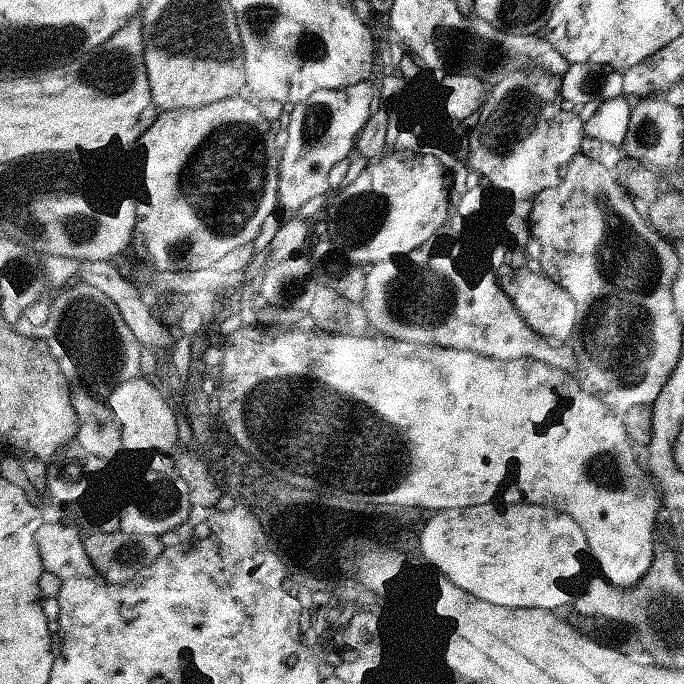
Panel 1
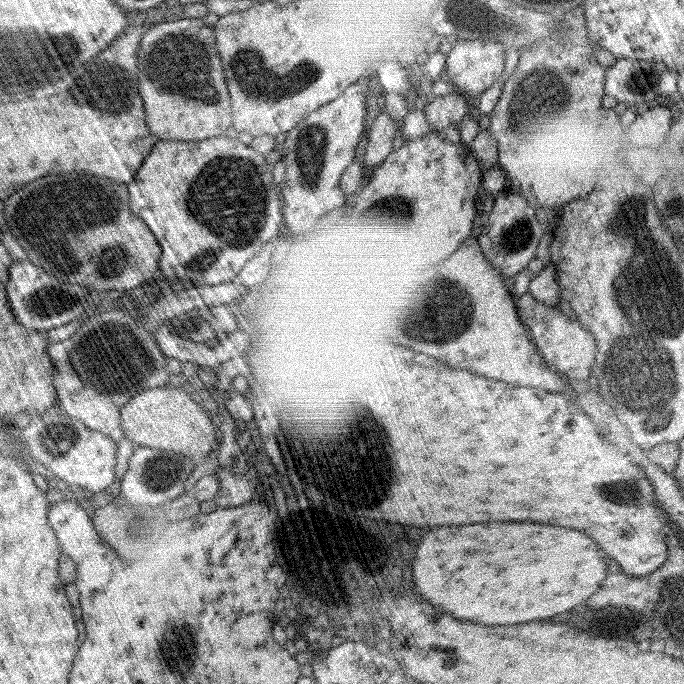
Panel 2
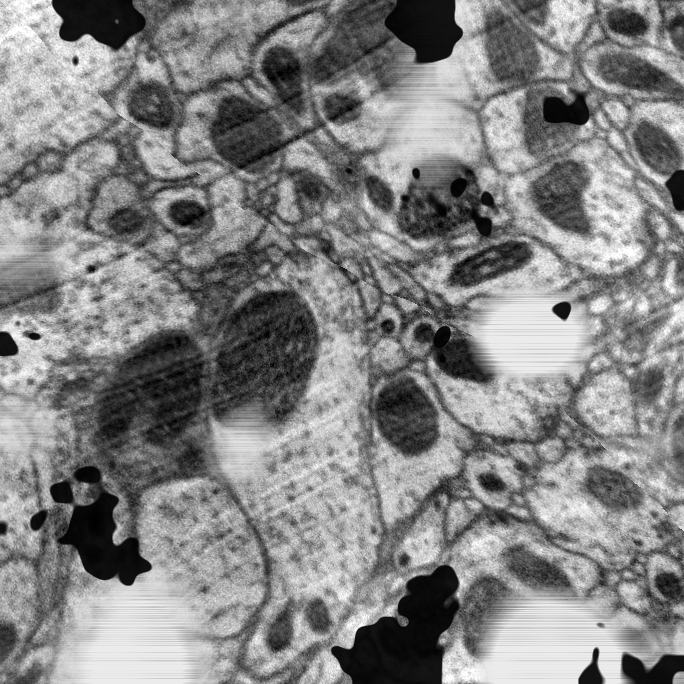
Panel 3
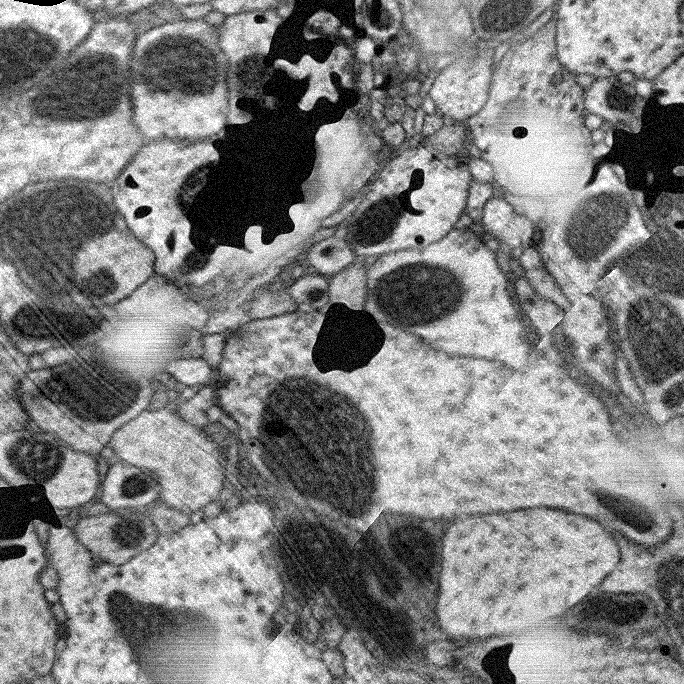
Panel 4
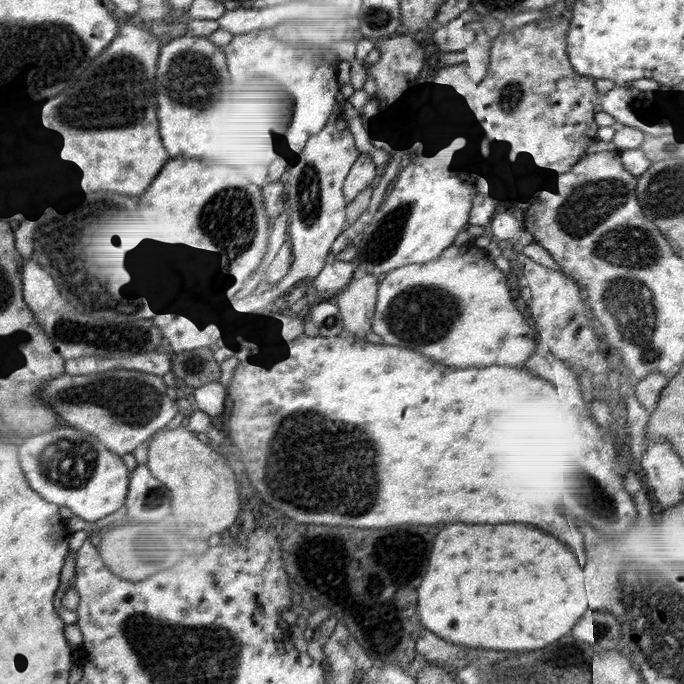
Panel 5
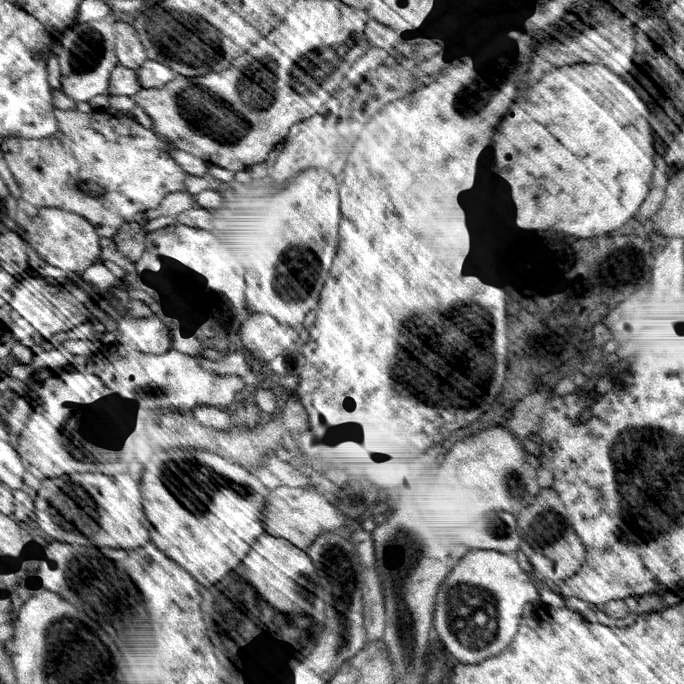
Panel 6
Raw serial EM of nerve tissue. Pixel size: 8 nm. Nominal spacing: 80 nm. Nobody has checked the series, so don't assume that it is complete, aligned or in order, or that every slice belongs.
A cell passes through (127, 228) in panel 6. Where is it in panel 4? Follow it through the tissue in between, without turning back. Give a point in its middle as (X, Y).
(450, 139)

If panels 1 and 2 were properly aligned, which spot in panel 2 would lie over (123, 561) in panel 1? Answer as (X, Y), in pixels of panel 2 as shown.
(131, 541)

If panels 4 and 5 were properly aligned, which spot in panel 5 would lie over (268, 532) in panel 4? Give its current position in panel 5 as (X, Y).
(278, 548)

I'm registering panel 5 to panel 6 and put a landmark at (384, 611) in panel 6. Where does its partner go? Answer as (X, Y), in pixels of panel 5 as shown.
(84, 376)

